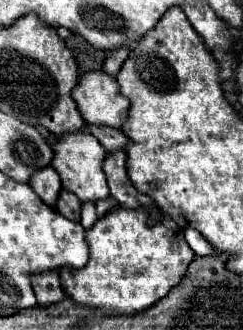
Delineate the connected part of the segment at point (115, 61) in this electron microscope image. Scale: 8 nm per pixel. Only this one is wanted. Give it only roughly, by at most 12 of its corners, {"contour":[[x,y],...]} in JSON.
{"contour":[[129,47],[111,51],[103,71],[115,77],[129,55]]}

